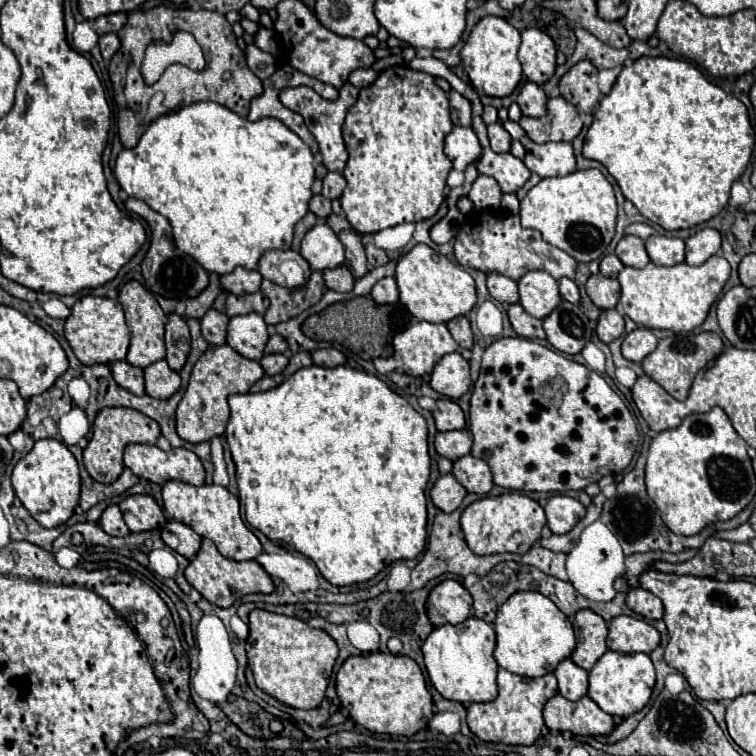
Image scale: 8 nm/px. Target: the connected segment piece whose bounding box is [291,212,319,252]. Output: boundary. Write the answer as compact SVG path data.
M307 212L305 218L301 218L301 220L297 222L297 226L295 226L295 238L293 238L293 244L291 244L291 248L293 248L295 252L299 252L299 244L301 244L301 240L303 240L305 232L311 230L317 222L319 222L319 218L315 218L315 214L311 214L311 212Z

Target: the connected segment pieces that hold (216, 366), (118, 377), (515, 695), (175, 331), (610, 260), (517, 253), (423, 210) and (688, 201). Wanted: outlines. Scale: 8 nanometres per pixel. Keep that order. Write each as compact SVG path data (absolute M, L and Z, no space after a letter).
M209 346L195 362L189 386L177 406L177 434L187 442L205 442L213 436L221 436L229 420L229 394L245 394L263 376L259 362L237 354L231 346Z
M119 360L119 362L113 362L111 366L111 372L113 372L113 378L115 382L137 394L137 396L143 396L145 394L145 388L143 388L143 370L137 368L137 366L131 366L127 360Z
M507 670L497 674L499 696L487 704L471 704L467 708L467 724L475 736L485 742L503 742L503 744L533 744L543 730L543 706L549 698L557 694L555 674L545 674L541 678L523 678Z
M171 312L169 314L169 322L165 326L165 344L167 344L167 364L171 366L171 370L181 370L187 354L189 354L189 328L183 316Z
M607 254L603 260L601 260L601 274L607 276L607 278L617 278L617 274L623 270L625 266L621 264L621 260L615 256L615 254Z
M485 210L469 220L459 228L455 236L455 258L461 266L477 268L481 272L499 272L513 280L519 280L523 274L531 270L545 270L555 280L567 276L575 278L577 262L567 252L547 244L537 230L523 228L519 224L519 216L507 214L503 210Z
M393 66L393 68L387 68L379 74L379 78L367 86L367 88L361 88L359 92L359 98L357 98L357 104L349 108L347 112L347 118L345 118L345 124L343 124L343 138L345 138L345 146L347 146L347 152L349 152L349 160L347 160L347 166L343 170L343 176L347 180L347 186L343 190L343 196L341 196L341 208L351 224L353 230L357 230L359 234L373 234L373 232L379 232L379 230L385 230L389 226L397 226L397 224L403 224L403 222L421 222L421 220L427 220L431 216L437 214L441 202L445 200L445 180L447 180L447 174L451 170L451 162L449 158L443 154L443 140L445 136L453 130L453 122L449 118L449 100L447 100L447 94L435 84L435 78L427 72L417 72L417 70L411 70L407 66Z
M643 56L635 62L631 62L629 66L623 66L613 90L599 102L599 108L593 114L593 124L587 130L585 136L585 146L583 146L583 156L601 162L607 172L615 178L615 182L619 184L623 196L627 200L631 200L635 204L635 208L649 218L651 222L663 226L665 230L681 230L681 228L695 228L707 220L711 220L713 216L717 216L725 204L729 202L729 190L731 184L735 180L739 180L739 176L743 174L743 170L747 168L749 160L751 160L751 152L755 146L755 130L749 122L749 112L745 108L745 104L741 100L737 100L731 94L725 94L719 86L711 84L707 77L693 64L685 62L685 60L671 60L671 58L649 58Z

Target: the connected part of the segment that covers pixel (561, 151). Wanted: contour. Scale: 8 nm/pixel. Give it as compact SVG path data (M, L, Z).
M513 120L501 122L501 126L511 134L511 138L519 140L527 154L525 154L525 166L531 172L537 172L541 178L549 176L565 176L577 170L573 146L569 142L547 142L547 144L535 144L531 142L521 126Z

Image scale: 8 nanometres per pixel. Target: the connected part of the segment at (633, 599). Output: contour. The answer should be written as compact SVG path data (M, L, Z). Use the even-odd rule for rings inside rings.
M643 588L629 590L627 606L633 612L641 614L643 618L649 618L649 620L661 620L663 618L663 602L655 594L651 594Z

